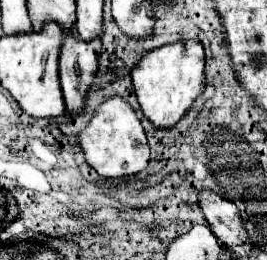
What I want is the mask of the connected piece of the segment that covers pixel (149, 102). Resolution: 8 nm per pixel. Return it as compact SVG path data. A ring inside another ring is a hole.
M187 39L185 45L167 43L155 47L143 53L143 57L133 65L131 79L141 111L155 127L173 127L183 117L183 113L193 105L193 99L203 91L205 85L203 65L205 53L203 45L197 39Z

